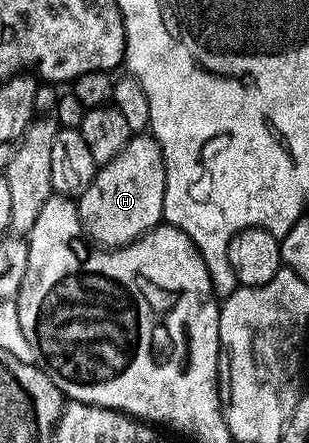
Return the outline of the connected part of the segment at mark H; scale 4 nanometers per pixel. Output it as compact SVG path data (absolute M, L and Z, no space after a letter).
M134 134L110 163L98 166L91 185L76 200L84 234L105 249L133 243L162 222L164 192L163 149L152 134Z

